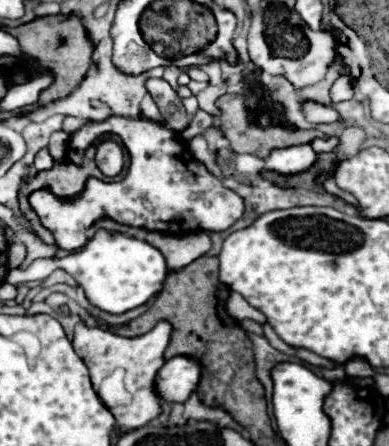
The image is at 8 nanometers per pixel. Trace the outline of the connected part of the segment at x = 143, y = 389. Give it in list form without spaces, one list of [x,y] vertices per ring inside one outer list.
[[[161,320],[151,332],[137,336],[137,338],[123,338],[113,334],[111,330],[101,330],[101,328],[87,328],[85,324],[77,324],[75,328],[75,338],[73,338],[73,348],[85,362],[91,374],[93,386],[99,386],[115,368],[125,368],[125,388],[131,392],[131,404],[127,406],[117,406],[111,408],[111,414],[115,416],[117,424],[125,430],[135,430],[145,426],[149,420],[157,418],[161,408],[159,402],[161,398],[155,392],[155,372],[163,366],[163,354],[167,350],[167,344],[171,340],[171,324]]]

